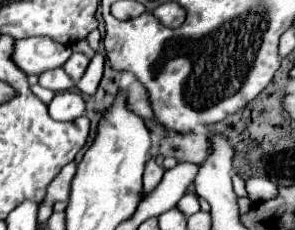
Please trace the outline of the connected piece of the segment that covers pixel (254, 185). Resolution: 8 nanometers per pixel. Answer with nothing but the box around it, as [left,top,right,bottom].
[247,177,279,201]

